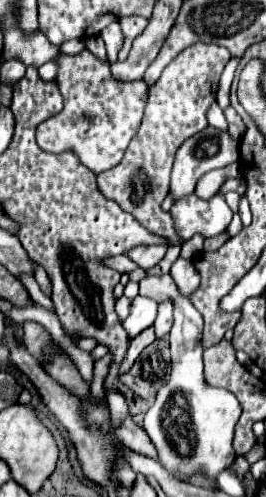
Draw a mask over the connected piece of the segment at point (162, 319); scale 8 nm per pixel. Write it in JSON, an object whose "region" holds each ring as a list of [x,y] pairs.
{"region":[[[163,301],[159,305],[159,313],[157,313],[157,319],[153,323],[153,329],[155,329],[155,335],[157,337],[163,337],[169,333],[173,325],[173,303],[171,301]]]}

